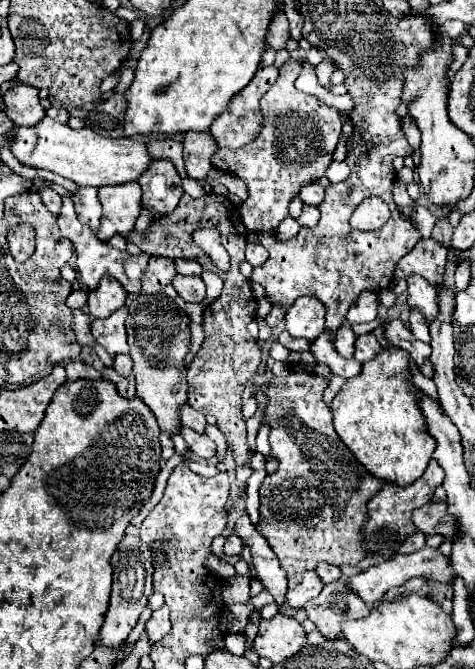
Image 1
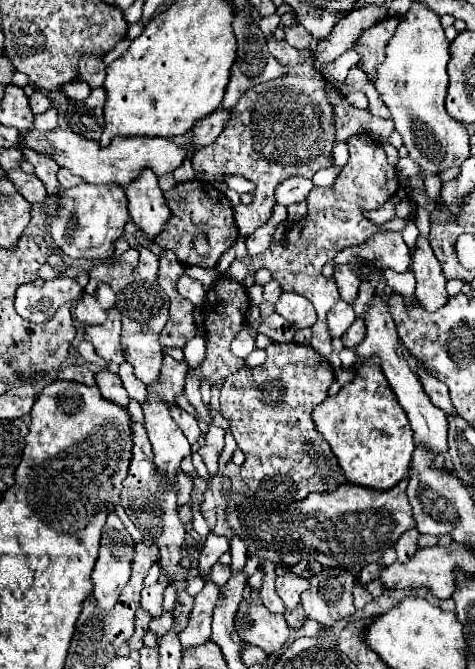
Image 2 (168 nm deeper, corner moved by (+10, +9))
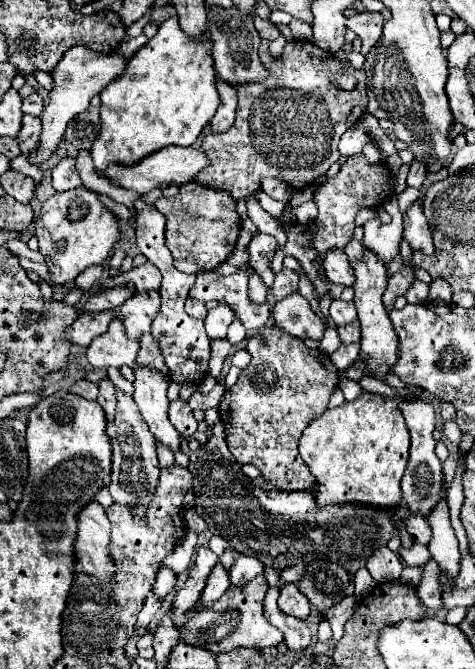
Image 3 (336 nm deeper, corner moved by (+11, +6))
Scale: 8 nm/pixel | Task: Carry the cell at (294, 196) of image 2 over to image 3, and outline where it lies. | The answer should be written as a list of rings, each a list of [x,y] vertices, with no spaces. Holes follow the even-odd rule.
[[[261,178],[261,190],[275,200],[291,200],[291,196],[293,196],[289,186],[275,178]]]

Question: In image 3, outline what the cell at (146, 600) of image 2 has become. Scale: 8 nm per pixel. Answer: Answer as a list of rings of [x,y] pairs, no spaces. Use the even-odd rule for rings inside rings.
[[[161,568],[157,574],[157,582],[153,584],[153,592],[161,598],[165,598],[173,588],[177,586],[177,574],[169,568]]]

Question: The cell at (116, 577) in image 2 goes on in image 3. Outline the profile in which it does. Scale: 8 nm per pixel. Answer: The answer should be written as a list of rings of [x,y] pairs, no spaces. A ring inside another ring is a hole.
[[[91,500],[77,514],[77,536],[73,542],[73,556],[85,574],[99,580],[113,576],[113,562],[109,558],[109,534],[111,524],[105,516],[105,508]]]

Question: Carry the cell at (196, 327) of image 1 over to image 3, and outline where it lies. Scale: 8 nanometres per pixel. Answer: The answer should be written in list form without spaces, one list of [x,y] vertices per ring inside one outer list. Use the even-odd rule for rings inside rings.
[[[143,334],[141,338],[141,350],[137,356],[139,364],[153,364],[155,368],[161,368],[161,372],[165,372],[165,362],[161,356],[161,348],[157,344],[157,340],[151,334]]]

